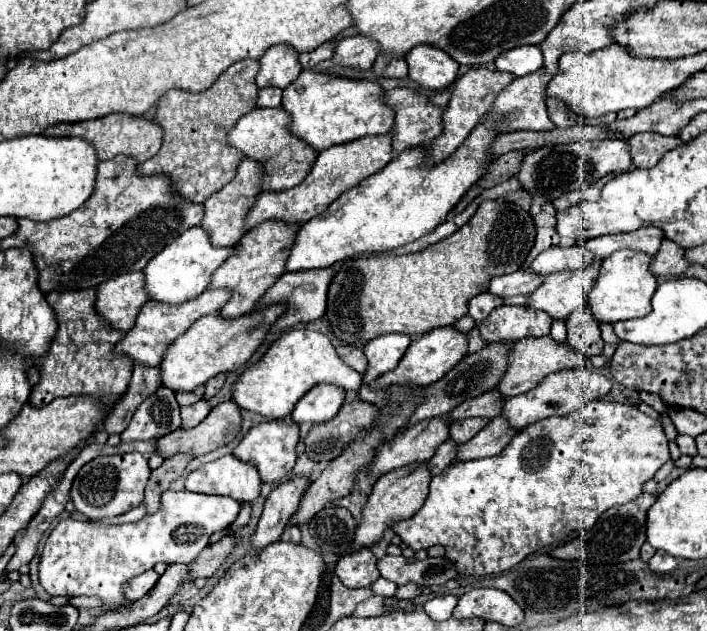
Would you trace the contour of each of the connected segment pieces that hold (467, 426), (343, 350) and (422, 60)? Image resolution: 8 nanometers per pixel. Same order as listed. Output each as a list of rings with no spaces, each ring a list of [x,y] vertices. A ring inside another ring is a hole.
[[[471,417],[471,419],[463,419],[463,421],[455,421],[451,425],[451,439],[455,443],[467,443],[473,435],[477,435],[485,425],[489,423],[489,419],[483,417]]]
[[[341,345],[337,347],[337,355],[357,373],[365,373],[367,369],[367,359],[363,355],[363,349],[359,345]]]
[[[419,45],[413,47],[405,61],[409,65],[409,77],[423,89],[439,91],[449,87],[457,79],[459,63],[439,47],[431,45]]]

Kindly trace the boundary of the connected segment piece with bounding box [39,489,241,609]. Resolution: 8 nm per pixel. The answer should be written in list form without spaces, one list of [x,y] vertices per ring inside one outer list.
[[[165,491],[161,497],[161,507],[155,515],[145,517],[139,523],[125,523],[125,525],[95,525],[91,521],[75,521],[75,519],[65,519],[61,521],[49,535],[41,563],[39,563],[39,581],[45,587],[49,595],[95,595],[103,599],[103,607],[115,609],[125,603],[129,603],[123,597],[123,583],[129,581],[131,577],[153,569],[155,563],[191,563],[207,545],[209,537],[217,531],[227,529],[239,515],[241,503],[233,501],[231,497],[221,497],[221,495],[201,495],[201,493],[191,493],[191,491]]]

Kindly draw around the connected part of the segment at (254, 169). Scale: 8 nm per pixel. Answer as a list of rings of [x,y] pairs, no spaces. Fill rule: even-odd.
[[[243,159],[239,163],[237,175],[231,183],[227,183],[221,191],[213,193],[203,205],[205,205],[205,219],[201,227],[205,227],[211,235],[211,243],[217,247],[235,247],[239,245],[241,237],[245,235],[245,217],[249,209],[255,205],[255,199],[259,197],[261,189],[261,177],[263,177],[263,165],[257,165],[253,159]]]

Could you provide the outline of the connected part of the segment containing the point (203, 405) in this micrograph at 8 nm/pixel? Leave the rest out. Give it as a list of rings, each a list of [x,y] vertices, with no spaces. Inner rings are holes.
[[[201,399],[199,403],[191,405],[191,407],[183,407],[181,409],[181,419],[183,419],[183,427],[191,429],[191,427],[197,427],[207,415],[209,415],[211,407],[209,407],[209,401]]]

